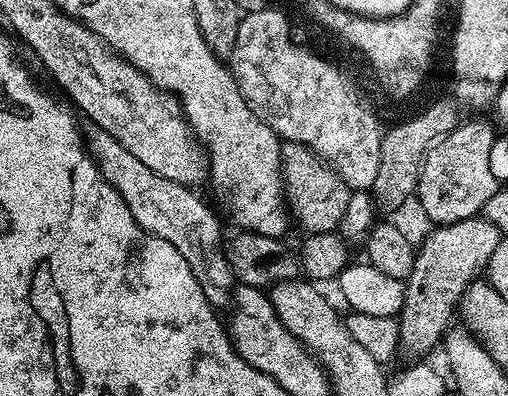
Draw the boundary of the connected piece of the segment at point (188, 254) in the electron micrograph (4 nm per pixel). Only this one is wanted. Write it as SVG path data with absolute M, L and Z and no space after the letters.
M91 124L88 127L85 130L87 153L97 163L105 180L117 188L129 212L133 212L133 220L137 220L139 227L147 234L173 244L173 248L185 256L193 273L205 280L212 291L225 289L231 282L233 267L226 257L218 258L211 251L225 246L218 216L195 195L196 191L192 187L165 180L165 176L157 176L157 172L137 160L137 156L133 156L133 152L129 152L121 140L113 140L113 136L109 136L109 132L100 126Z

